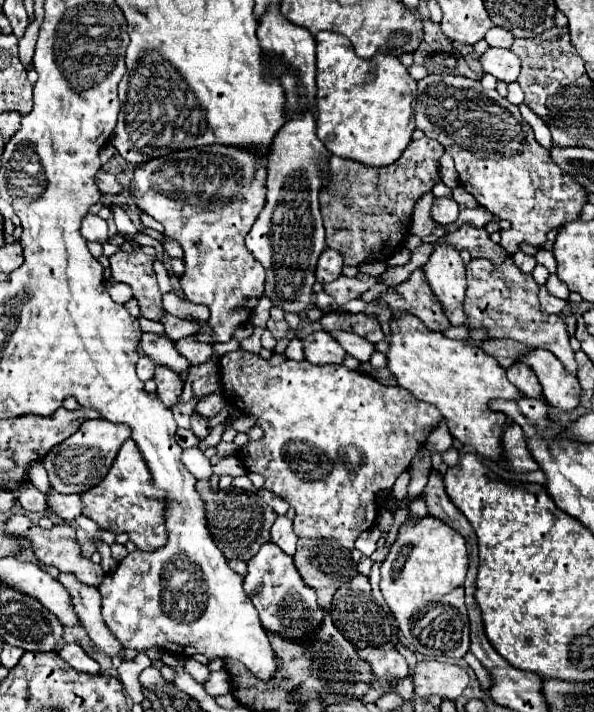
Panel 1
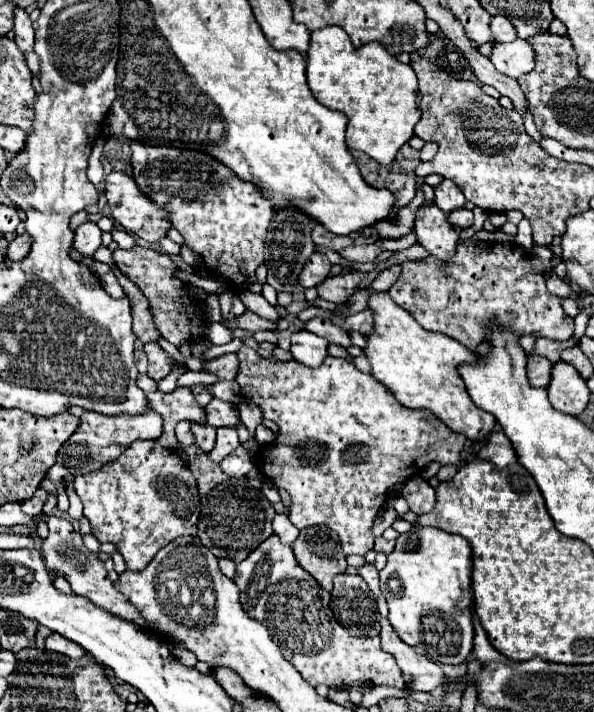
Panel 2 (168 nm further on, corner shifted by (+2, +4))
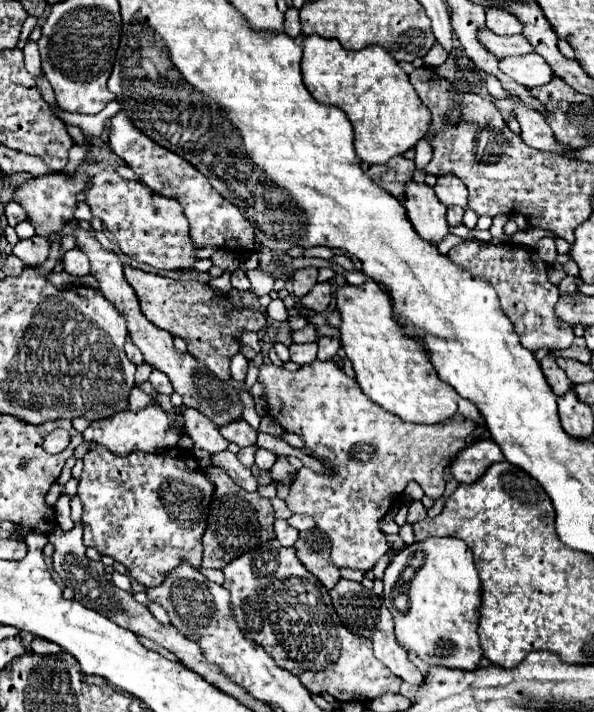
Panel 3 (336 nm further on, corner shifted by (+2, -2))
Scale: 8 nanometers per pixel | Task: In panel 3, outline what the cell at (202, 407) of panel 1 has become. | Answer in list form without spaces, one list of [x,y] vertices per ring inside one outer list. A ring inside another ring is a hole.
[[[233,420],[233,422],[227,422],[219,428],[219,432],[229,440],[229,442],[235,442],[239,444],[241,448],[245,446],[251,446],[257,442],[257,434],[255,430],[245,422],[245,420]]]

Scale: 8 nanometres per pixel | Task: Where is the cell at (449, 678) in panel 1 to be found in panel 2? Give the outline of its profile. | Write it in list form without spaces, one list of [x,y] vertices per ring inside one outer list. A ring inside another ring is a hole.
[[[381,617],[379,620],[381,636],[381,648],[389,652],[405,678],[405,684],[415,690],[415,692],[433,692],[435,688],[445,686],[445,676],[443,670],[437,662],[425,658],[423,654],[415,652],[411,646],[407,646],[393,630],[387,618]]]

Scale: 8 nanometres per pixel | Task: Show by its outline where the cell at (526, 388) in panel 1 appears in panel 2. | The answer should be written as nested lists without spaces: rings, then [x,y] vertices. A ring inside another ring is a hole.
[[[529,356],[529,382],[533,386],[549,386],[549,378],[553,372],[553,362],[545,356]]]

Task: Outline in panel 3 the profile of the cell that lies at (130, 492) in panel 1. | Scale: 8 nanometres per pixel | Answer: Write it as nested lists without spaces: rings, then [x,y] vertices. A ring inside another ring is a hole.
[[[93,446],[85,458],[85,468],[83,468],[83,474],[81,474],[81,480],[79,480],[79,498],[81,498],[81,504],[83,504],[83,528],[85,528],[85,546],[93,546],[99,550],[99,554],[107,554],[111,558],[115,558],[117,562],[121,562],[127,570],[129,570],[129,576],[135,578],[139,584],[143,586],[157,586],[161,584],[161,580],[165,578],[165,572],[171,572],[173,566],[177,566],[183,558],[189,560],[193,566],[201,566],[201,554],[203,554],[203,546],[201,546],[201,536],[205,532],[205,520],[207,520],[207,508],[209,508],[209,500],[213,496],[213,486],[209,484],[209,480],[205,480],[197,460],[193,458],[191,450],[185,450],[185,448],[171,448],[171,450],[165,450],[165,452],[155,452],[155,454],[145,454],[145,452],[133,452],[133,454],[127,454],[127,456],[115,456],[113,452],[109,452],[107,448],[103,446]]]

